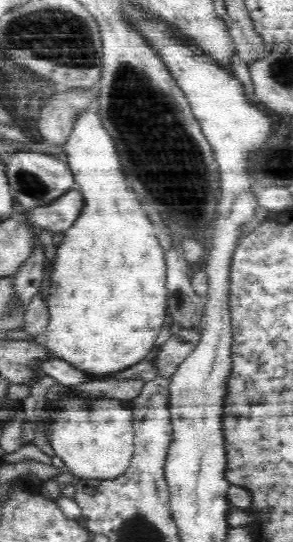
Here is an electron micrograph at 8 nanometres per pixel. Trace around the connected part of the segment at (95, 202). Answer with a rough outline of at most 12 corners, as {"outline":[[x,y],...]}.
{"outline":[[96,109],[63,154],[45,344],[82,377],[151,357],[168,321],[157,227]]}

